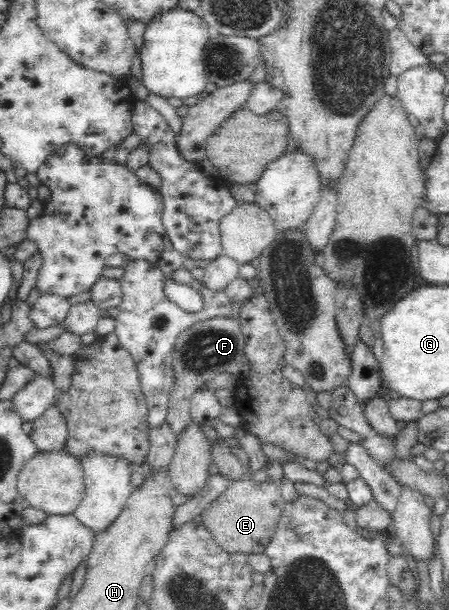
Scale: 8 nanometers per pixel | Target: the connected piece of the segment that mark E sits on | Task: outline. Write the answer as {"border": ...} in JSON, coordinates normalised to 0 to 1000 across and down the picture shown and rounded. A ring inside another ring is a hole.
{"border":[[[563,782],[514,789],[501,807],[465,825],[450,841],[450,857],[503,905],[590,907],[639,825],[626,808],[617,790],[579,790]]]}

